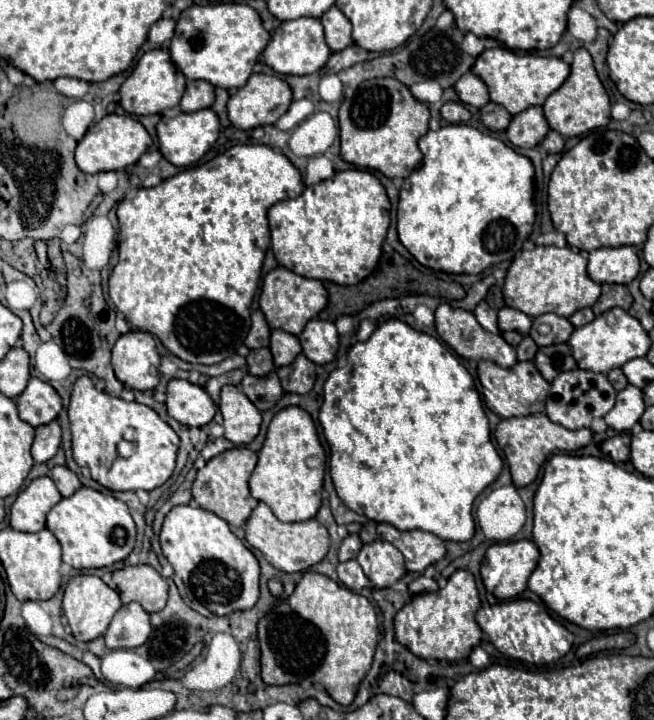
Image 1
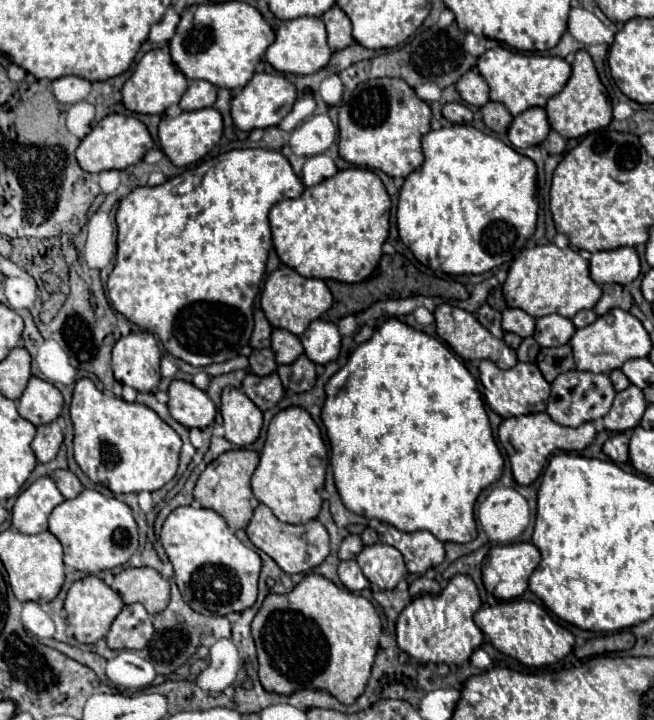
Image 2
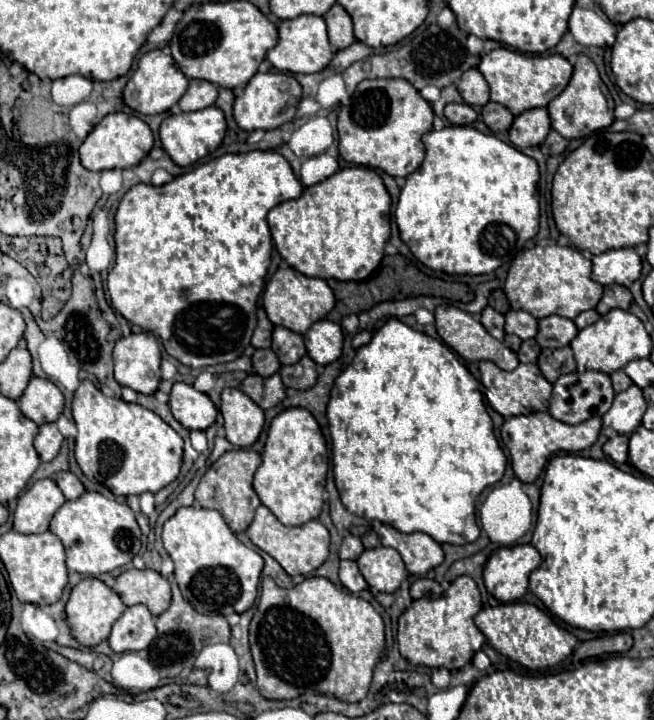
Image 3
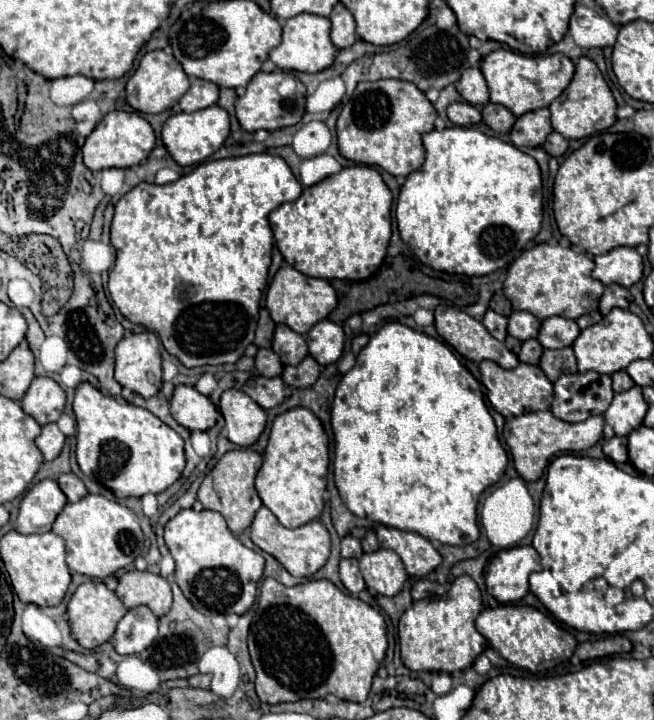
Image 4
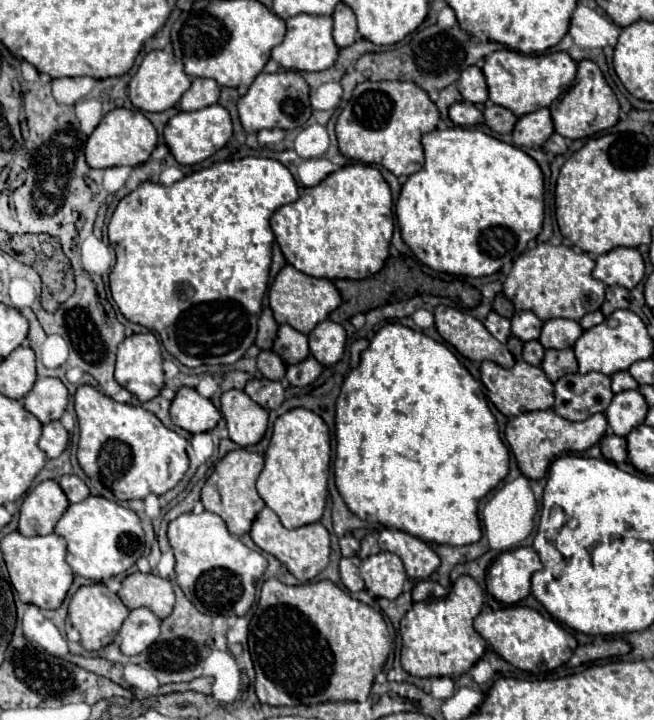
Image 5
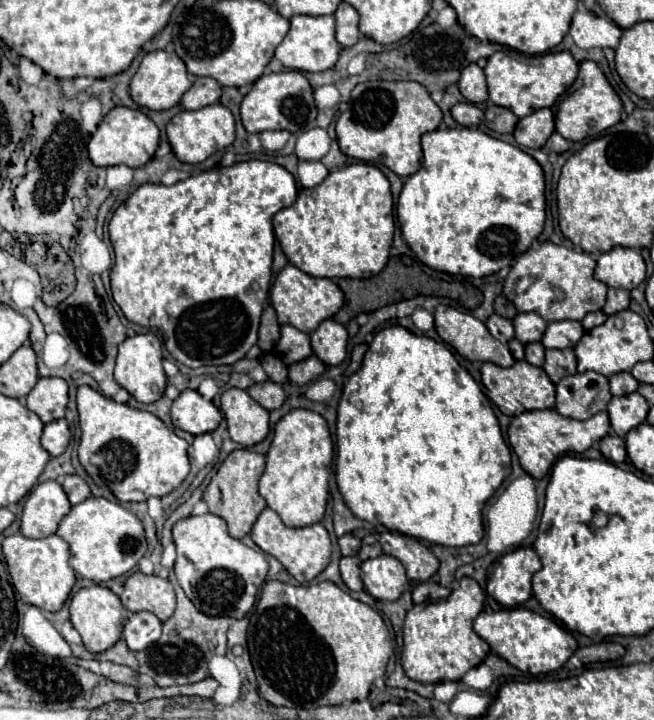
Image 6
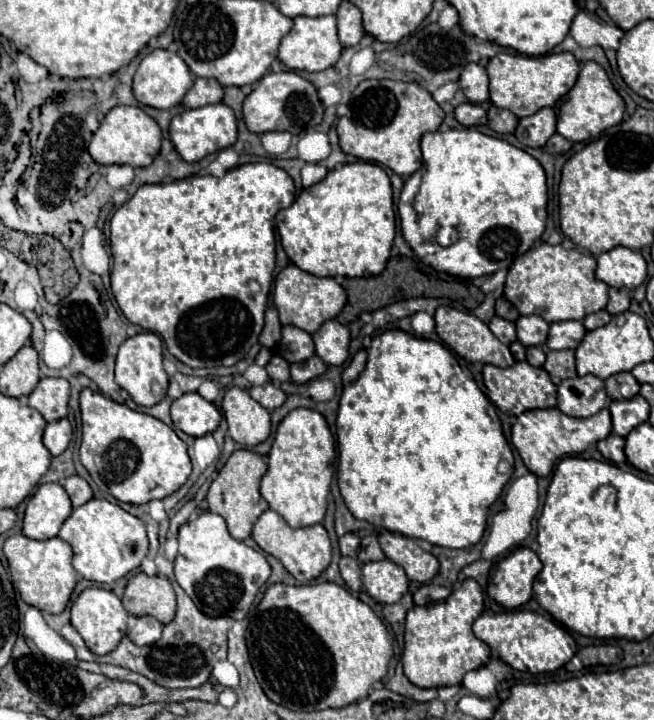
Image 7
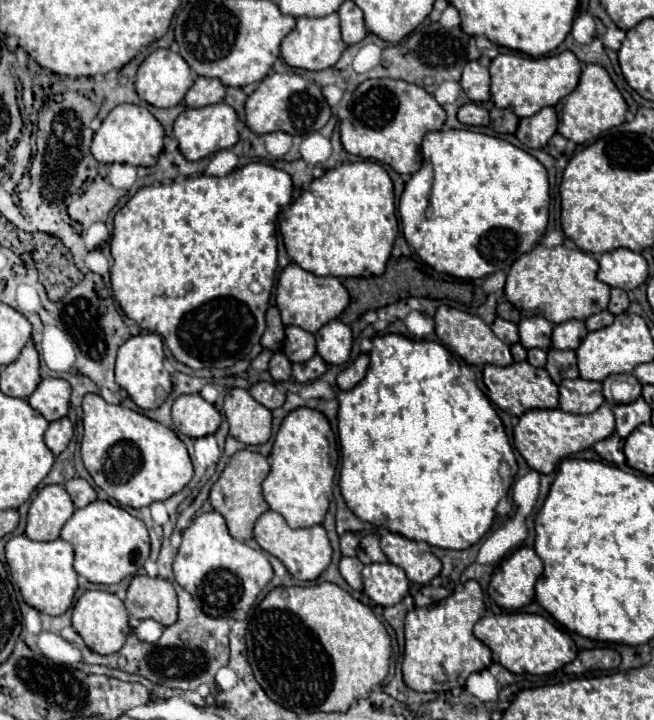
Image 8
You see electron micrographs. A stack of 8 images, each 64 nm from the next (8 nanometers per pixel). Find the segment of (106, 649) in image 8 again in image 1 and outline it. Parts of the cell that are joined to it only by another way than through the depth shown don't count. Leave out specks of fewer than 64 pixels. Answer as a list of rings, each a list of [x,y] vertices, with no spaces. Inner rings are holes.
[[[80,574],[80,576],[70,578],[70,582],[64,590],[64,600],[62,600],[62,608],[70,622],[72,636],[78,642],[90,642],[90,640],[102,636],[120,606],[122,606],[122,600],[120,600],[118,592],[112,590],[108,584],[104,584],[98,576],[92,576],[92,574]]]

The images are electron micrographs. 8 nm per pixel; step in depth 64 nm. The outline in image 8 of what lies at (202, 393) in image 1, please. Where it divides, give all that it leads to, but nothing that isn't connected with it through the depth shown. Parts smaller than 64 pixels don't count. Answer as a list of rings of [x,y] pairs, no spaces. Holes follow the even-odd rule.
[[[186,394],[174,400],[172,420],[182,434],[190,438],[202,438],[218,430],[222,416],[200,394]]]

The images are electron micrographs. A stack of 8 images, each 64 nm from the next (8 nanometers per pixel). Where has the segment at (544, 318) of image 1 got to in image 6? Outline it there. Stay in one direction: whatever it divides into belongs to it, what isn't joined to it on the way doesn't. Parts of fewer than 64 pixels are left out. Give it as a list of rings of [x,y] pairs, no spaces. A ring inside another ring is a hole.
[[[558,320],[558,322],[550,322],[542,344],[544,348],[574,348],[578,344],[578,340],[582,338],[584,328],[580,322],[574,320]]]

